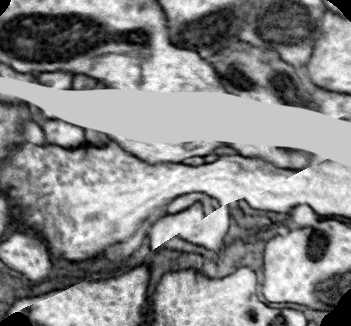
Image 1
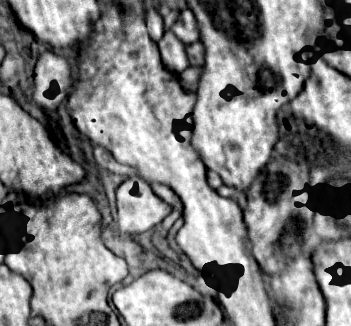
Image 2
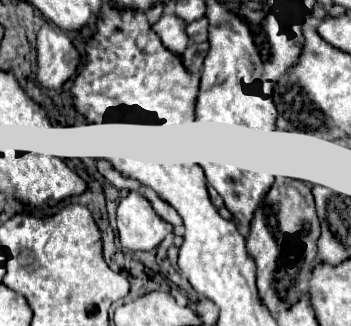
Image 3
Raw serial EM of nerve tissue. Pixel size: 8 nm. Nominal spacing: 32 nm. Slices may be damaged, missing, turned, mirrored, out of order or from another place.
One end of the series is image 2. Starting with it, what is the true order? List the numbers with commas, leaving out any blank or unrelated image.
2, 1, 3

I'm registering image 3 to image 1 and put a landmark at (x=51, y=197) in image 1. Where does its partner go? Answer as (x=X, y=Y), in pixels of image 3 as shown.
(x=114, y=59)

